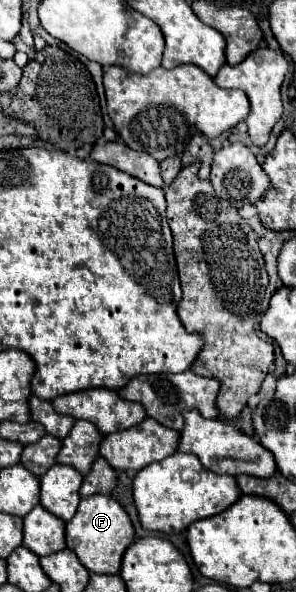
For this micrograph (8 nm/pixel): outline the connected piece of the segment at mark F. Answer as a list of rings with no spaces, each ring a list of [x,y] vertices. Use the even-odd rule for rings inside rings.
[[[106,495],[84,497],[76,515],[66,523],[66,545],[92,573],[118,573],[122,555],[134,541],[134,527],[122,505]]]

